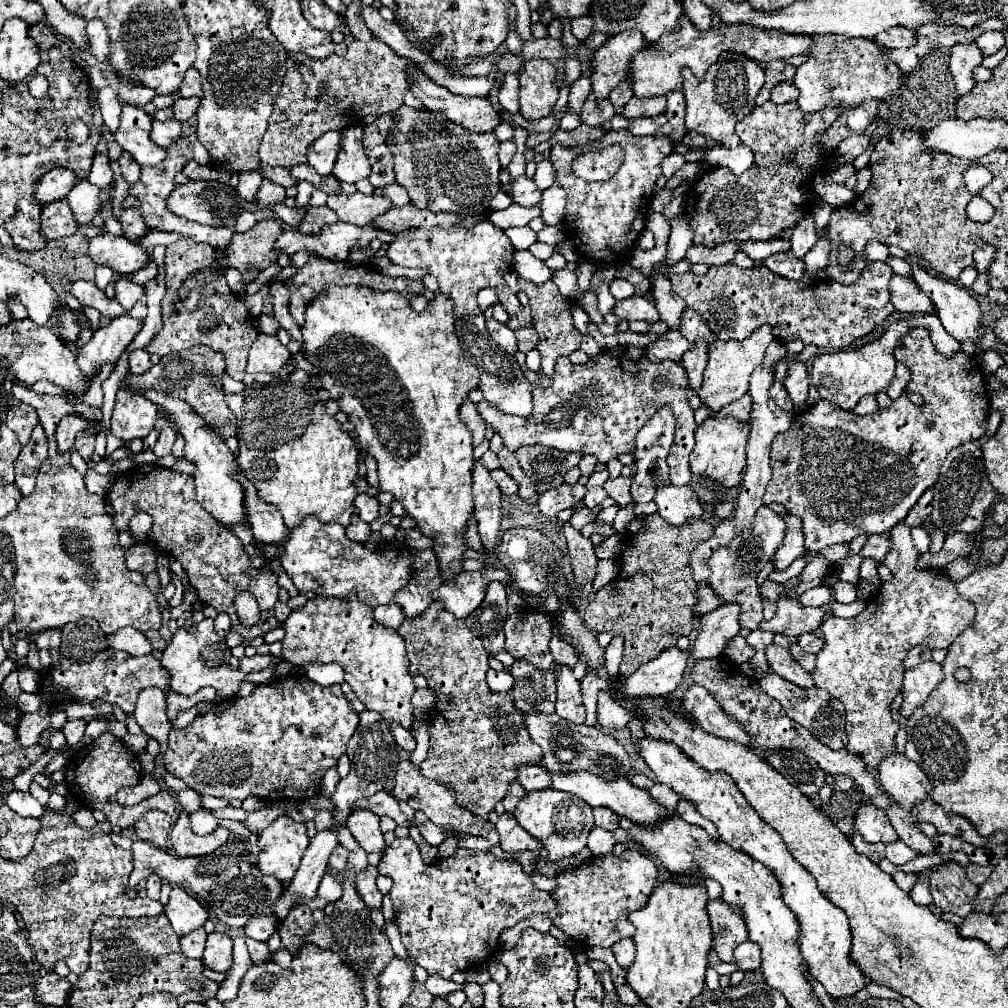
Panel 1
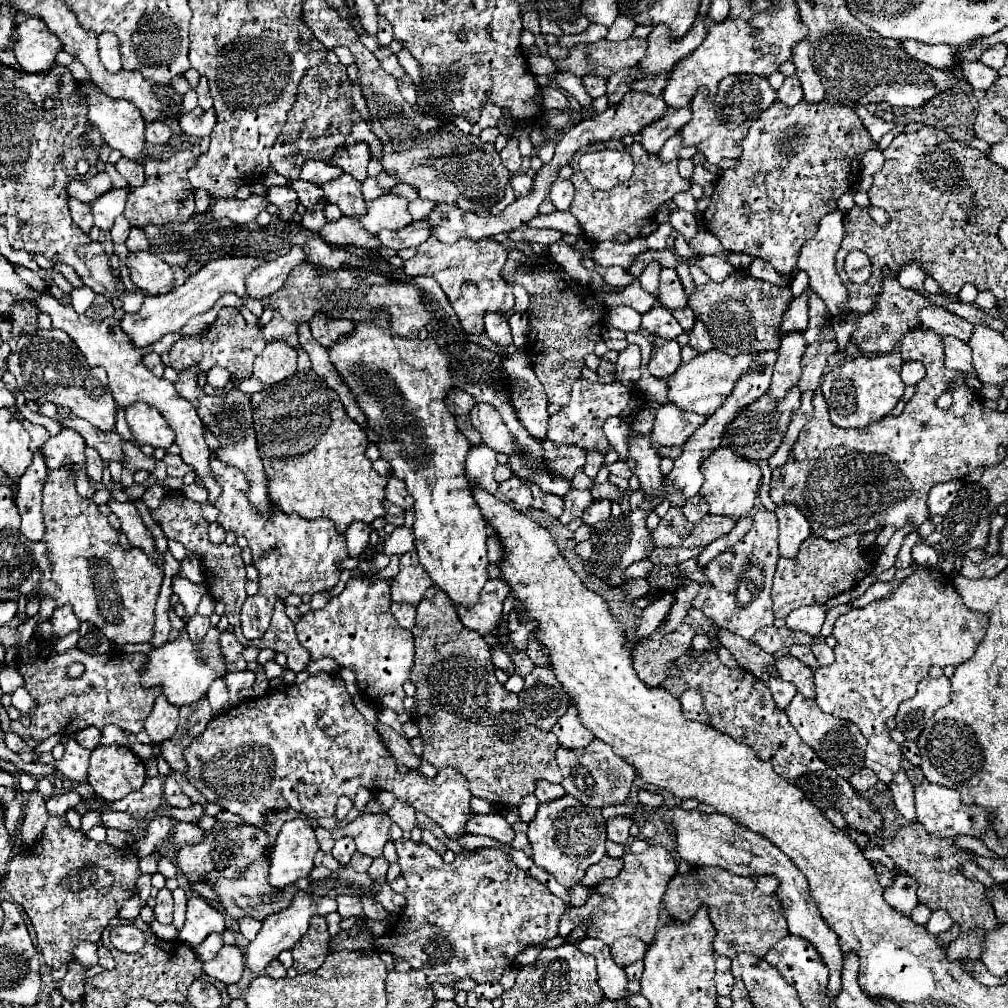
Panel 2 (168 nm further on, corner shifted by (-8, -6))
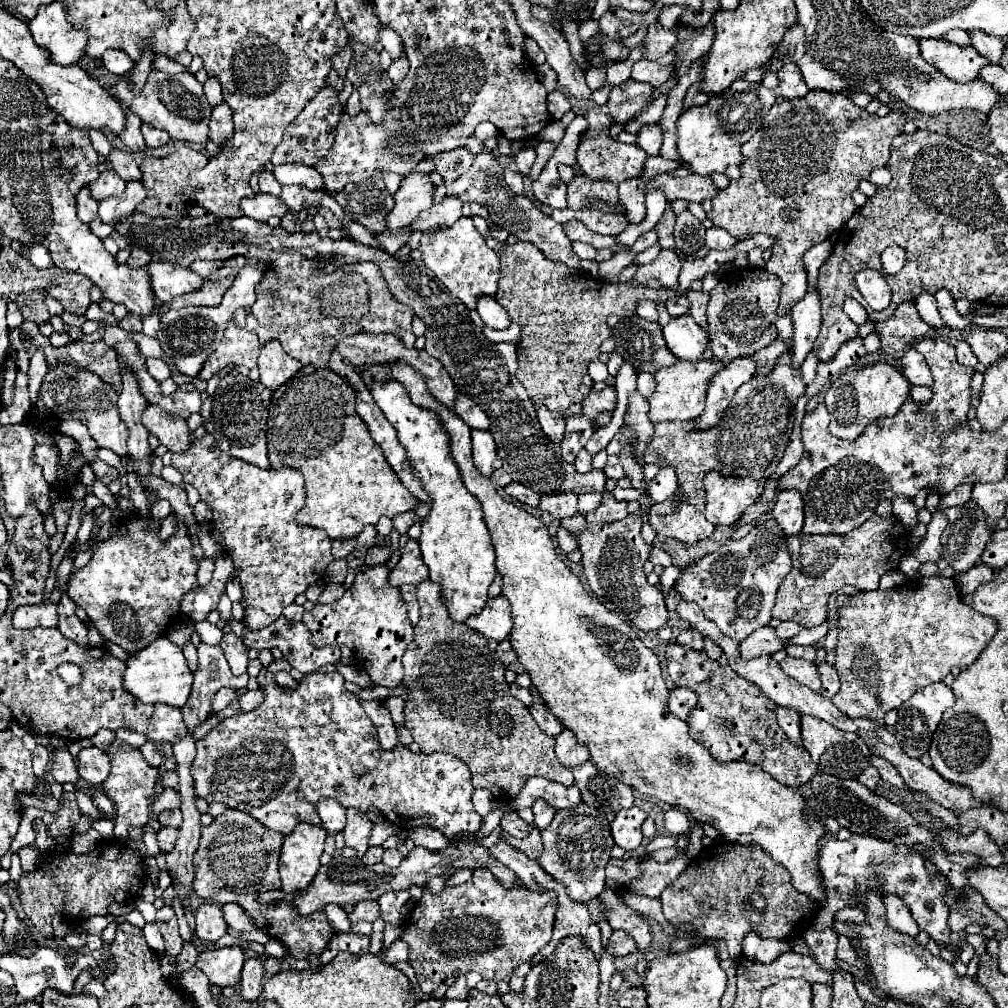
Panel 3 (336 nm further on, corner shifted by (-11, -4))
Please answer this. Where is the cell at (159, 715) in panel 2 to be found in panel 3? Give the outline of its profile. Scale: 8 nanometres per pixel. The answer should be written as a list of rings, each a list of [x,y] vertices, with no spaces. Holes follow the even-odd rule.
[[[155,705],[155,713],[149,719],[149,727],[147,727],[147,737],[151,741],[177,743],[185,737],[185,731],[187,731],[187,727],[185,727],[181,709]]]

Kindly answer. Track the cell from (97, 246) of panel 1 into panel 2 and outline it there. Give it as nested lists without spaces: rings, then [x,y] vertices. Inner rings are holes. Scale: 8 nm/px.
[[[130,253],[128,267],[132,281],[148,295],[170,293],[174,285],[172,267],[154,253]]]

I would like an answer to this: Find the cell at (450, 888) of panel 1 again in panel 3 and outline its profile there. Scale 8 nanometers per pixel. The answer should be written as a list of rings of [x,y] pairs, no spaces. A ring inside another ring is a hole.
[[[479,867],[479,869],[473,869],[473,875],[467,883],[463,885],[457,885],[457,887],[445,887],[443,891],[439,893],[433,893],[427,885],[423,885],[423,897],[415,903],[415,909],[411,913],[411,917],[407,919],[405,923],[405,929],[401,933],[401,941],[405,941],[409,945],[409,965],[415,969],[415,975],[417,975],[417,983],[421,987],[423,993],[433,993],[447,977],[459,977],[459,975],[467,975],[469,971],[477,971],[483,975],[483,979],[487,981],[509,981],[511,973],[515,967],[519,967],[521,963],[529,961],[535,953],[539,953],[551,939],[551,933],[553,933],[553,923],[555,923],[555,909],[557,909],[557,893],[553,891],[547,891],[547,889],[541,889],[541,891],[533,891],[529,887],[503,887],[503,883],[491,873],[487,871],[485,867]]]

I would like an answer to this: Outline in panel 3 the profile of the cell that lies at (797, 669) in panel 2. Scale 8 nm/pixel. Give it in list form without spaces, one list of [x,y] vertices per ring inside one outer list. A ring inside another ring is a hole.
[[[785,657],[779,665],[785,671],[785,675],[789,675],[795,681],[807,685],[811,691],[821,693],[821,679],[817,675],[817,665],[815,663],[805,661],[805,659],[797,659],[797,657]]]

